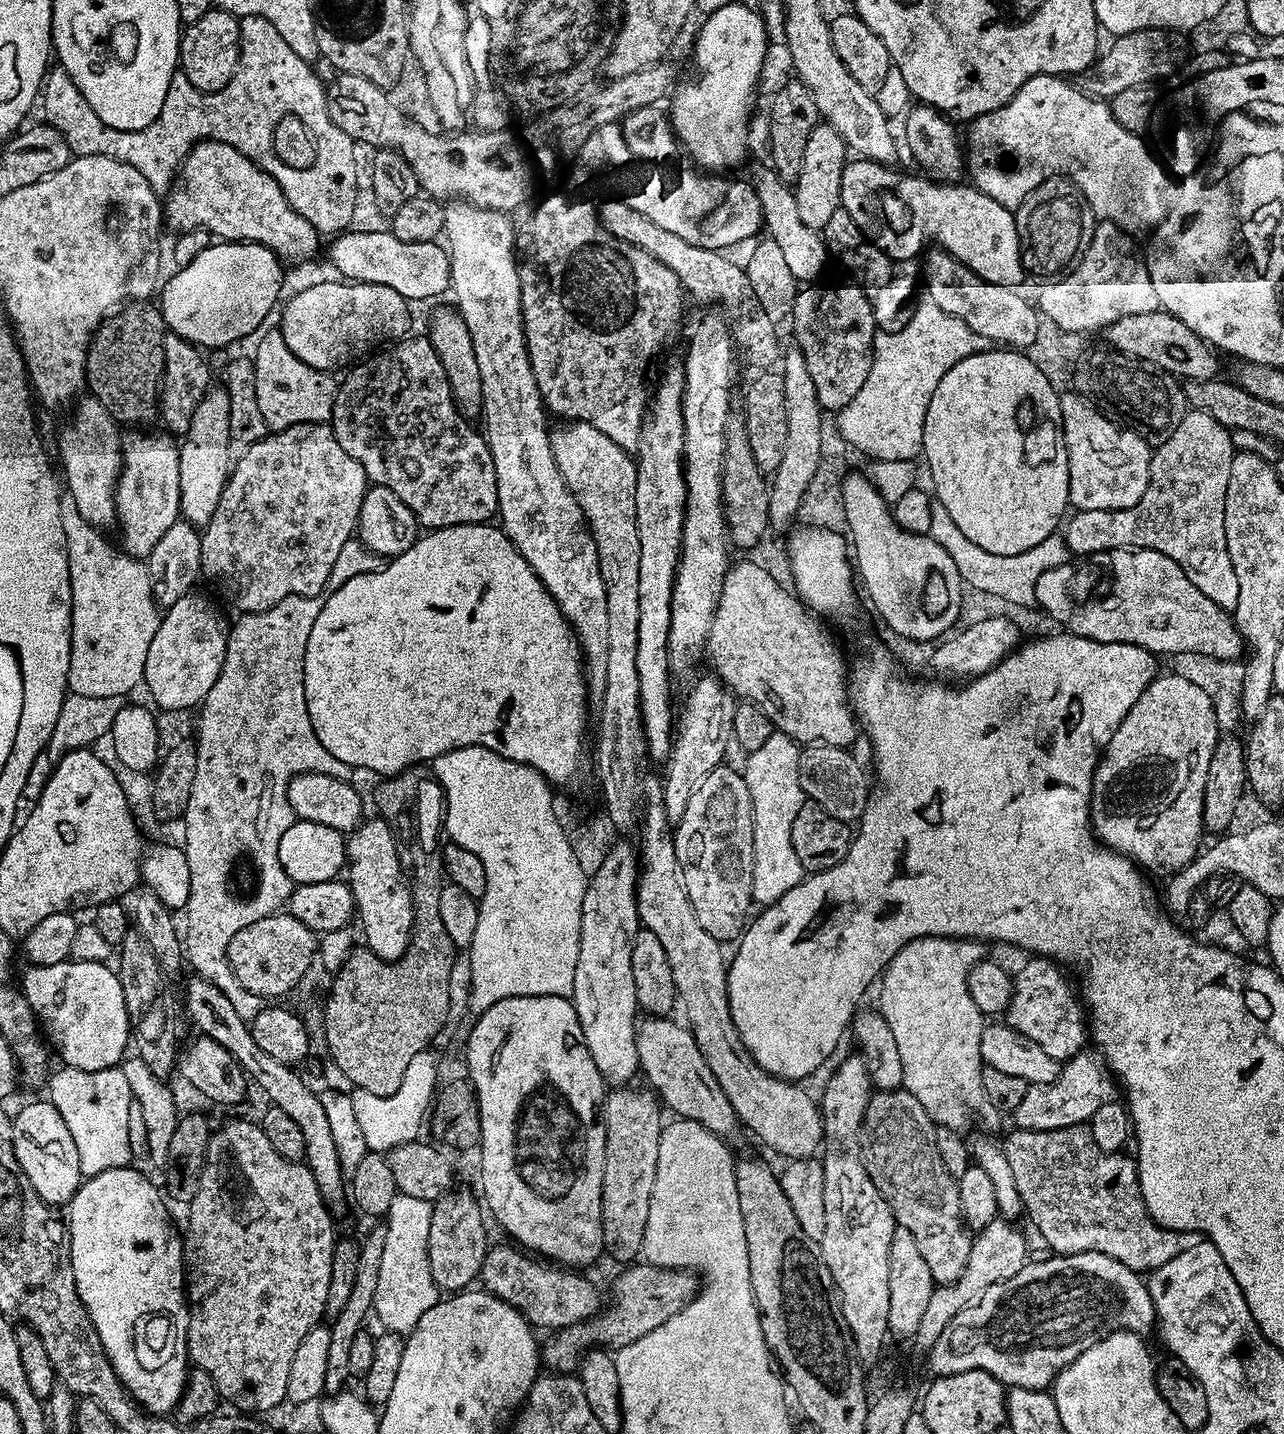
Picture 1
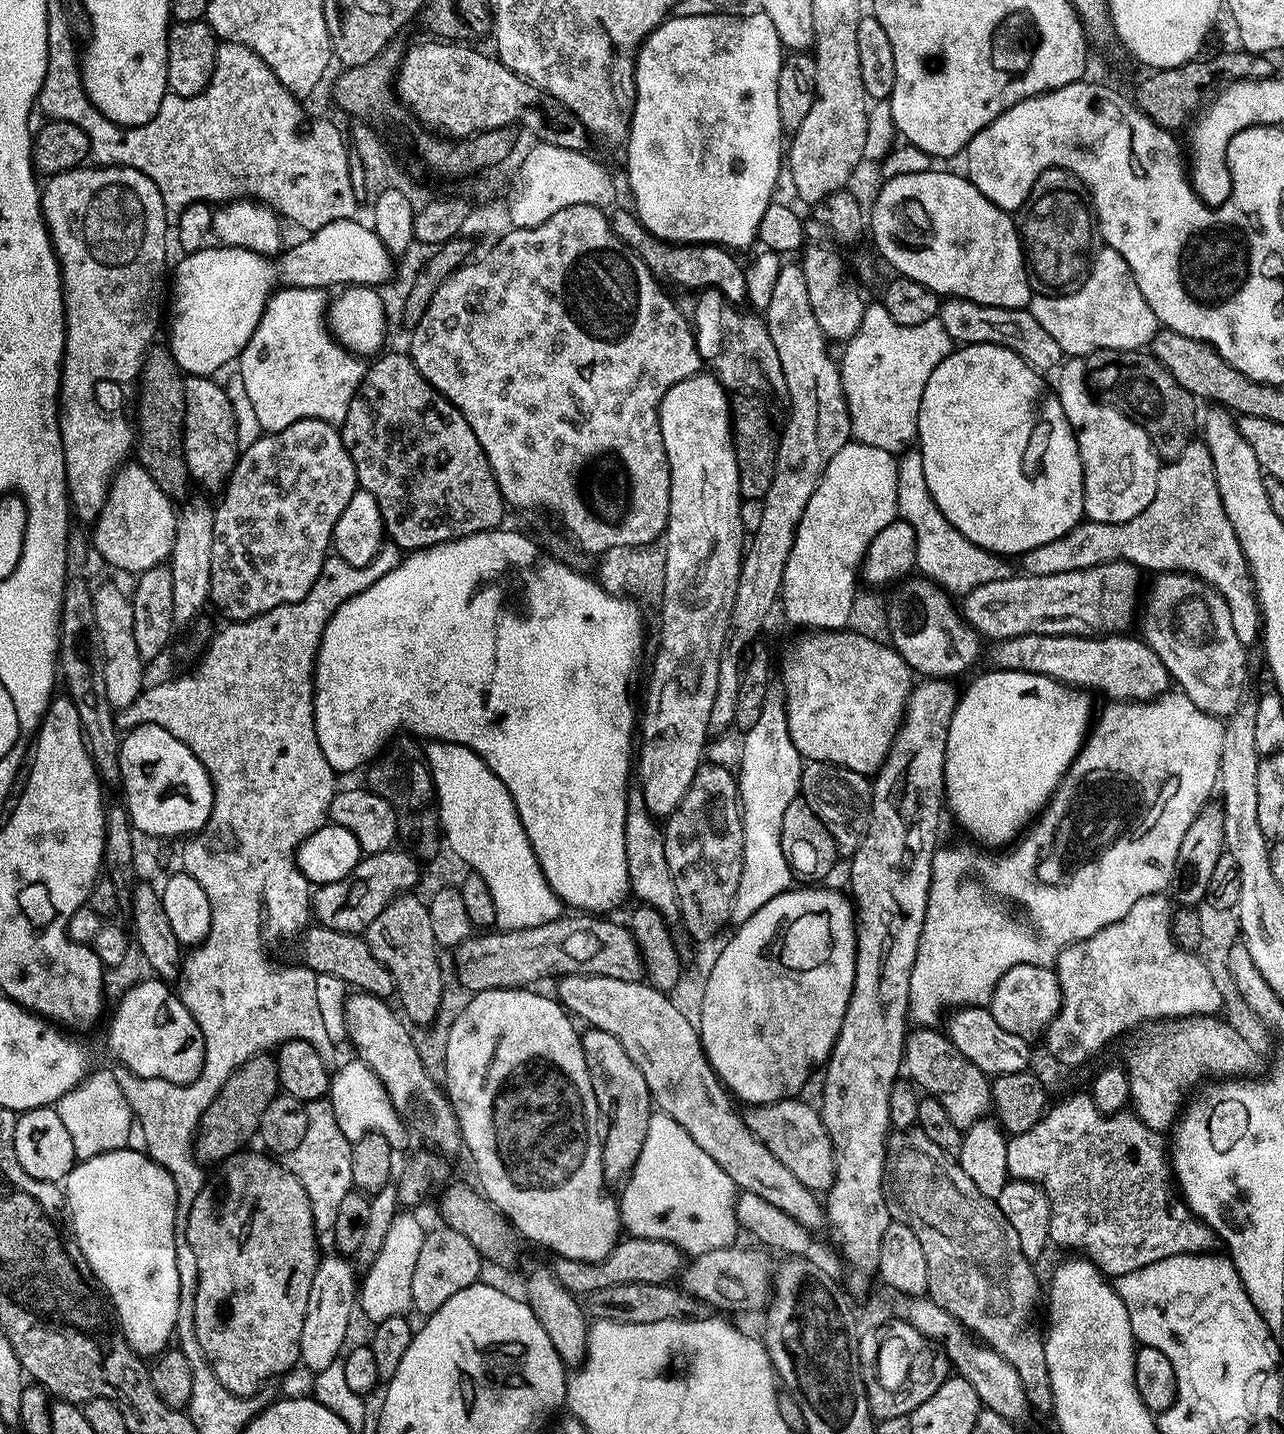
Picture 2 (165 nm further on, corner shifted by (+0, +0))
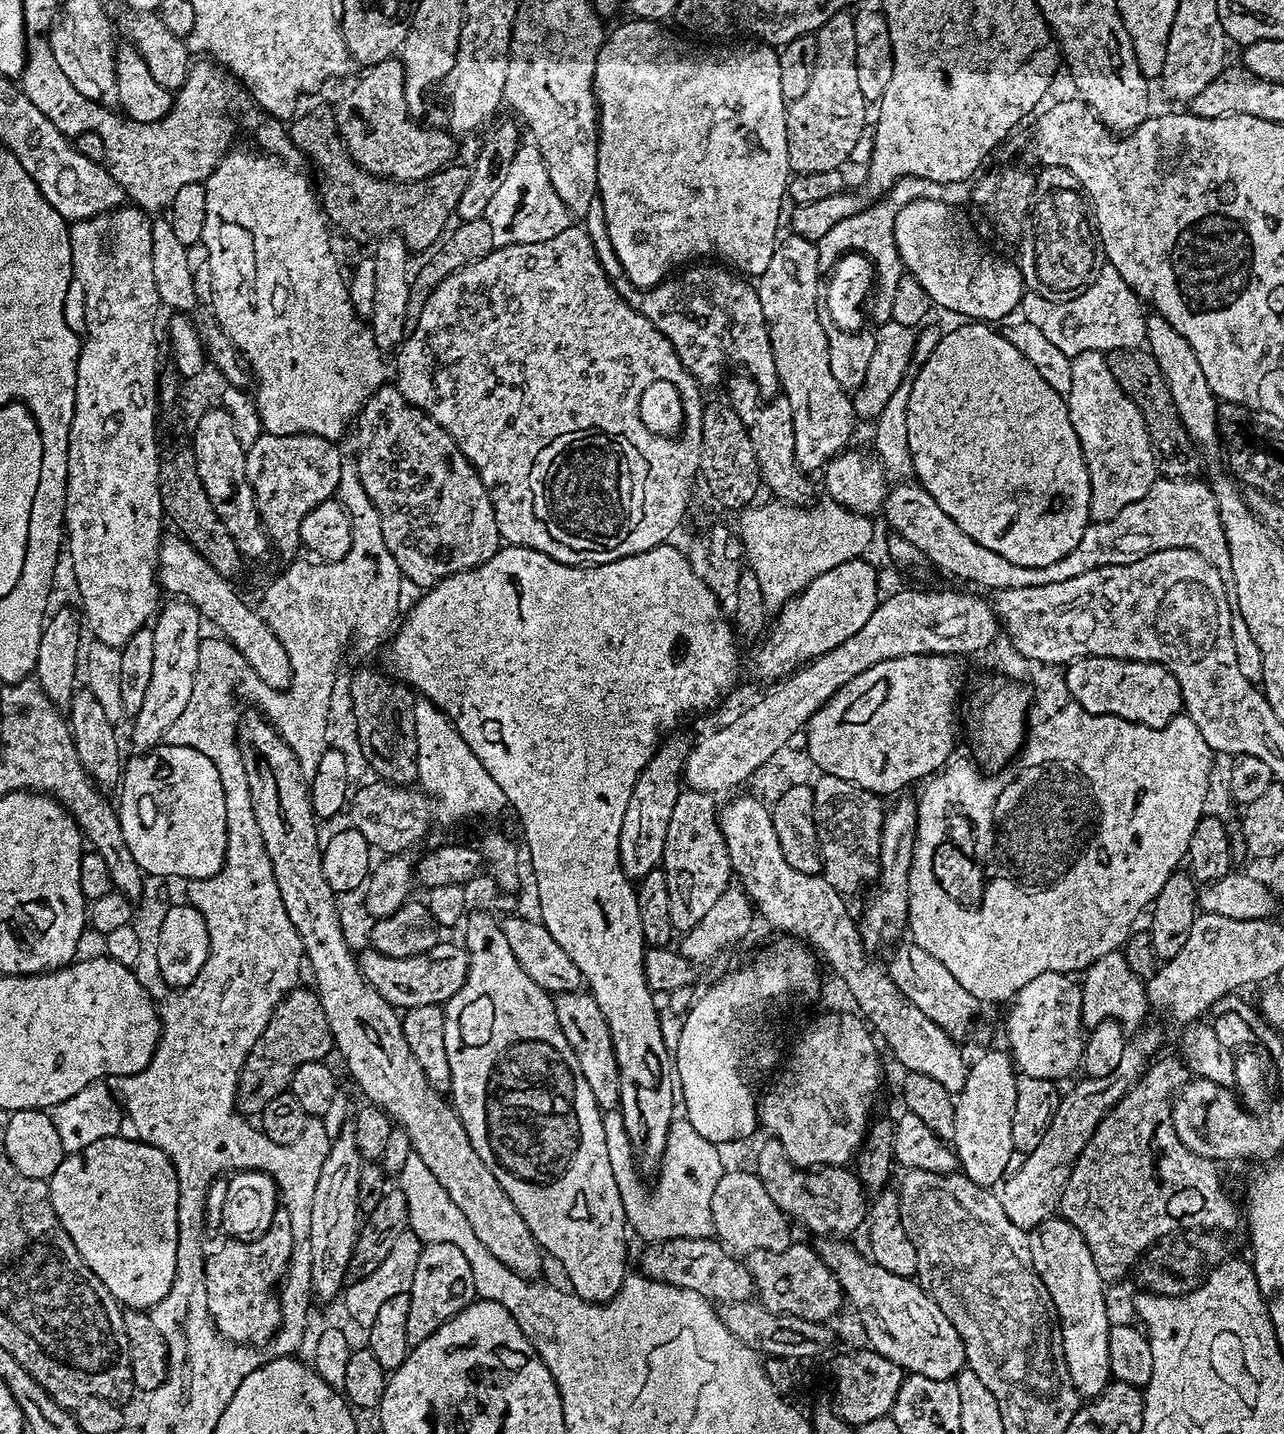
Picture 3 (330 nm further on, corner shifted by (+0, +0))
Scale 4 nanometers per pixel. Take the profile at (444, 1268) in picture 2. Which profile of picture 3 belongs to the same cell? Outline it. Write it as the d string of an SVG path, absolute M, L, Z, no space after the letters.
M450 1242L424 1244L420 1249L418 1267L414 1270L414 1282L410 1282L407 1294L410 1298L410 1315L406 1317L406 1338L409 1345L415 1346L430 1338L438 1326L457 1316L477 1299L474 1273L470 1270L466 1254L462 1254L458 1246L450 1246Z

